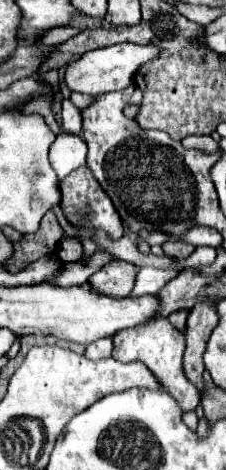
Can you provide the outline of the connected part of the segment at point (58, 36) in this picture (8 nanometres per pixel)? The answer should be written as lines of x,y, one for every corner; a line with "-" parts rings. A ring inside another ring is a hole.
67,26
67,27
56,27
47,31
41,36
38,44
45,44
47,46
54,46
64,43
68,39
76,36
80,32
79,29

